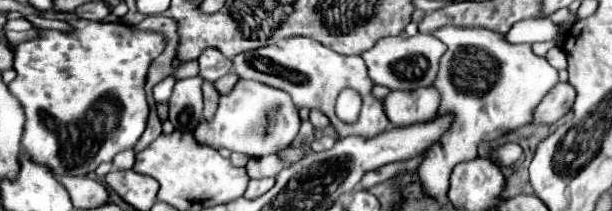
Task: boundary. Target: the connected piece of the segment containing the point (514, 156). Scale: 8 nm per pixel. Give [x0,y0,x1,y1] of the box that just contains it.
[496,142,522,166]

